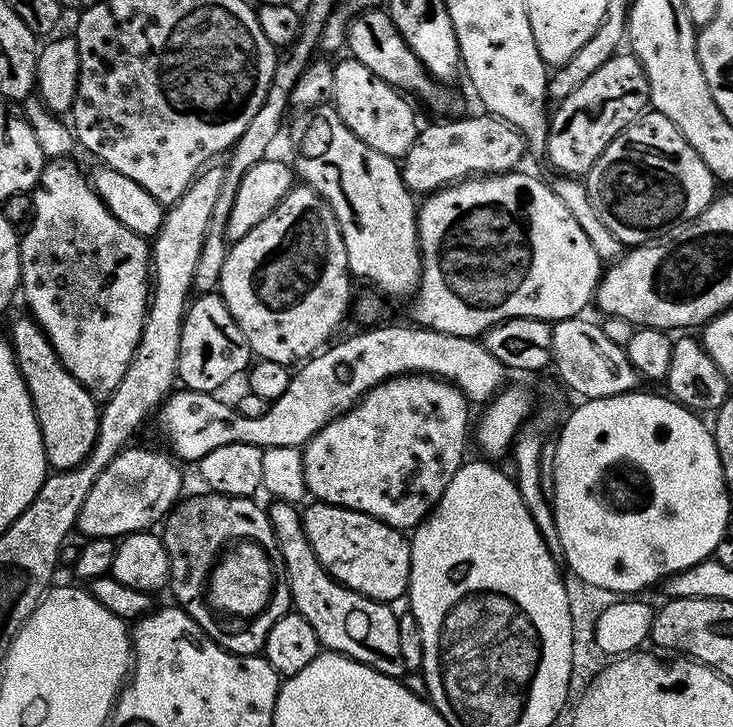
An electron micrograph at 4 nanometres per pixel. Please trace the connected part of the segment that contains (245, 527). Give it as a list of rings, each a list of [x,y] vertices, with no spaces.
[[[204,490],[201,496],[185,495],[177,503],[176,507],[168,513],[163,521],[162,539],[166,546],[166,554],[170,558],[170,574],[168,575],[167,587],[172,588],[172,596],[177,605],[183,608],[184,613],[190,618],[198,618],[198,626],[209,636],[215,639],[216,645],[220,648],[230,646],[230,652],[236,656],[254,656],[264,651],[266,634],[270,634],[270,626],[278,622],[292,608],[292,595],[288,584],[276,584],[274,592],[276,598],[270,606],[268,612],[256,612],[256,614],[236,614],[236,618],[244,618],[248,626],[252,628],[250,638],[230,638],[222,636],[222,632],[228,632],[232,624],[218,624],[212,622],[210,618],[215,618],[215,614],[208,610],[212,606],[210,596],[202,608],[200,604],[200,584],[202,578],[206,576],[206,568],[218,550],[218,546],[228,540],[238,536],[254,536],[246,538],[242,546],[254,546],[254,548],[270,548],[270,556],[282,556],[282,550],[278,550],[278,538],[272,529],[272,523],[268,521],[267,511],[263,507],[259,508],[255,504],[255,499],[247,496],[224,496],[222,493],[211,490]]]

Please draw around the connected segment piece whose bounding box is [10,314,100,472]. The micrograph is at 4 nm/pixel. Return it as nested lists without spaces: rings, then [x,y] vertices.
[[[23,314],[12,324],[10,339],[16,355],[16,365],[26,382],[26,390],[32,399],[32,409],[42,434],[42,446],[49,469],[68,472],[77,468],[92,452],[98,438],[100,408],[98,400],[84,385],[62,366],[47,334],[31,315]]]

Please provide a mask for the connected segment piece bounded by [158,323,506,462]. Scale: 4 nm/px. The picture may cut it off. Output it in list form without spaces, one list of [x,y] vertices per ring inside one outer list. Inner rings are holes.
[[[408,323],[409,325],[383,324],[360,330],[364,332],[358,333],[357,336],[346,337],[341,344],[333,343],[317,352],[315,356],[303,361],[299,365],[300,372],[296,370],[291,373],[289,386],[280,397],[269,403],[266,414],[262,414],[262,418],[246,418],[246,414],[242,414],[239,407],[232,405],[231,408],[226,401],[219,400],[221,398],[219,395],[211,392],[173,391],[158,409],[160,428],[164,431],[165,438],[168,439],[169,446],[167,447],[181,461],[192,460],[192,462],[199,462],[210,451],[230,443],[248,443],[250,446],[261,449],[278,446],[300,448],[307,444],[314,434],[318,434],[318,430],[322,430],[336,417],[350,411],[371,388],[378,386],[384,380],[392,380],[396,376],[427,374],[447,380],[449,384],[456,385],[457,390],[472,402],[476,400],[487,402],[505,387],[506,369],[502,366],[502,362],[498,362],[498,358],[494,358],[494,354],[490,354],[490,350],[484,348],[479,339],[436,332],[432,328],[413,326],[411,323]]]

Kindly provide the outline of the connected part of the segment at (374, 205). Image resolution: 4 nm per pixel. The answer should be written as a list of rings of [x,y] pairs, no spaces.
[[[320,106],[313,112],[316,113],[309,118],[300,136],[300,152],[304,156],[298,157],[294,163],[299,179],[301,176],[304,179],[301,181],[314,189],[328,203],[330,210],[334,210],[334,218],[338,218],[338,226],[342,230],[342,242],[346,246],[349,273],[357,281],[373,284],[377,293],[411,297],[420,282],[420,235],[416,225],[418,200],[404,185],[401,165],[393,157],[366,146],[366,142],[356,137],[342,122],[335,107]]]

